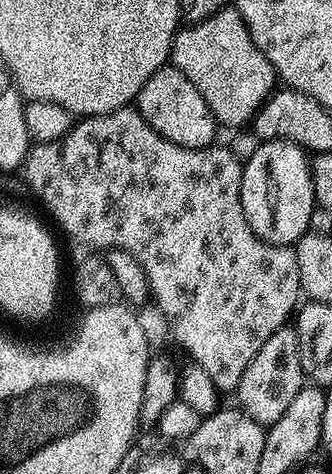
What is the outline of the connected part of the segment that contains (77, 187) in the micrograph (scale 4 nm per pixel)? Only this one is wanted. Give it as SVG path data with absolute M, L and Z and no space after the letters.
M135 107L116 108L113 112L85 116L77 119L72 129L62 138L45 144L33 143L28 149L28 156L22 165L22 176L27 181L31 195L36 195L44 203L44 208L56 219L56 224L72 240L80 244L89 244L89 249L107 250L117 248L126 250L142 266L148 279L148 291L151 303L156 303L158 311L164 315L172 336L188 351L187 359L191 363L202 366L206 374L210 374L210 382L222 394L235 393L242 374L246 374L246 366L254 362L254 354L262 350L266 338L274 334L274 330L285 327L293 319L302 300L300 279L298 278L298 258L295 247L287 244L265 244L250 230L250 222L246 222L246 214L242 210L242 167L241 157L236 157L228 148L187 148L178 146L162 134L158 134L144 120L144 116Z

